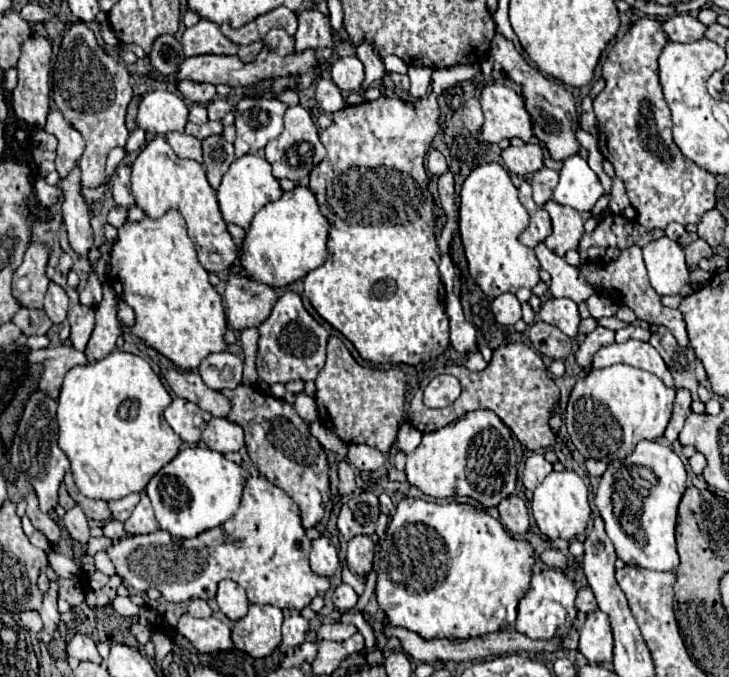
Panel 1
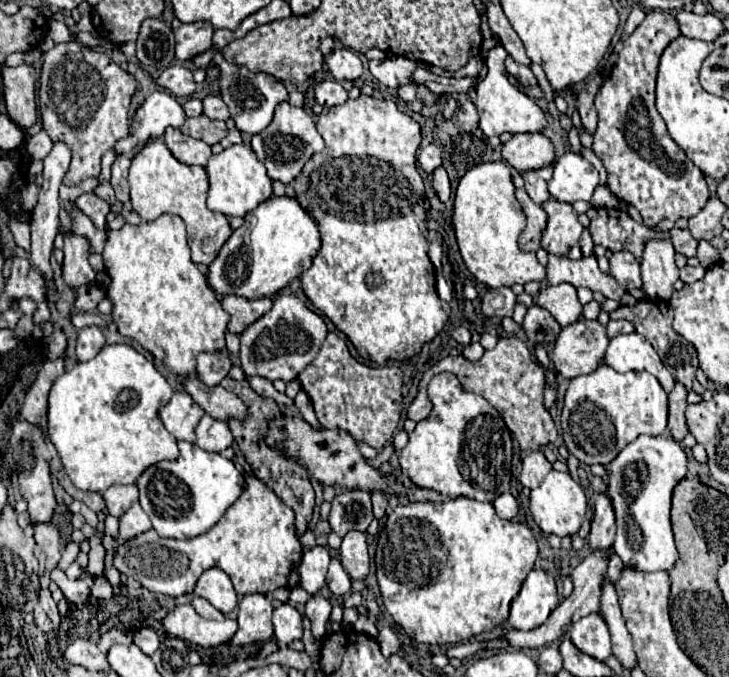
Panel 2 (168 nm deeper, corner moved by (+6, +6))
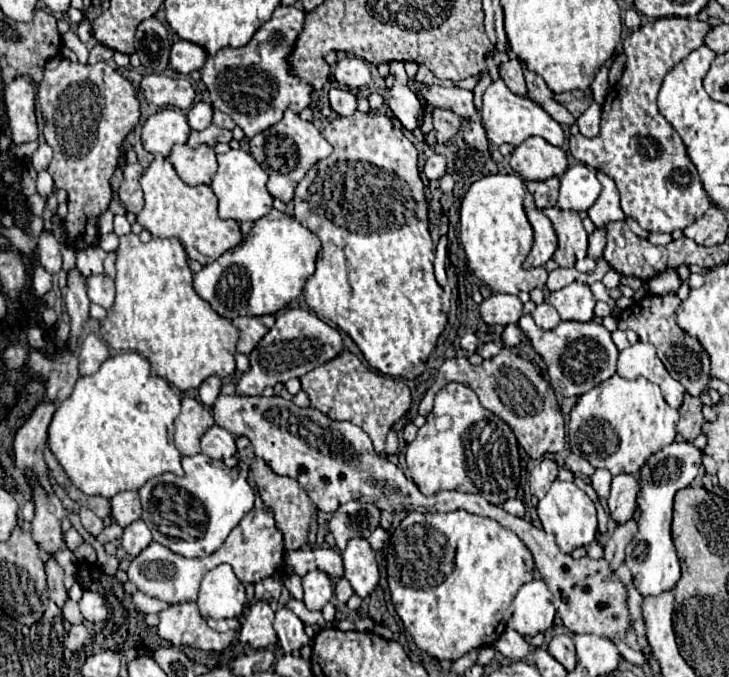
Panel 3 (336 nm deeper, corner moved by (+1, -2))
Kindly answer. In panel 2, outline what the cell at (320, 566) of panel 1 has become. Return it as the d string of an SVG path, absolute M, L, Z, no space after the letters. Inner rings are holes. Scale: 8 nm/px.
M314 546L314 548L306 550L302 556L302 562L300 562L300 568L298 568L300 586L306 592L316 594L324 586L328 564L330 564L330 552L326 546Z

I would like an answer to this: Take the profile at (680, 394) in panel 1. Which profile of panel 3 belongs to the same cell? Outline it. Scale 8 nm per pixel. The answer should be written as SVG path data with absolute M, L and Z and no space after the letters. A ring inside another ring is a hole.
M685 394L685 400L679 408L679 424L677 424L677 432L687 440L693 442L699 434L701 434L701 426L705 422L703 414L701 414L701 400L695 396Z

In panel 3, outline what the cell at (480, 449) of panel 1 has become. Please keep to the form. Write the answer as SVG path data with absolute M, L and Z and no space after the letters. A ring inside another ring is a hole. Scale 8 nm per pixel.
M451 382L437 392L427 422L419 428L415 440L407 444L407 468L413 482L425 496L437 494L441 490L457 490L457 492L475 492L491 504L503 504L505 500L515 498L517 494L519 474L521 474L519 444L513 430L493 412L485 410L479 404L477 394L469 386Z

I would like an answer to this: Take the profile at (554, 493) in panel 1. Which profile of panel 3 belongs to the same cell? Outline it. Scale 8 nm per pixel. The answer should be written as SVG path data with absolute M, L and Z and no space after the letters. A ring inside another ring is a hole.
M555 480L551 484L549 492L545 494L545 498L539 500L537 514L539 514L539 520L543 524L543 530L547 534L555 536L557 546L565 554L571 554L579 546L589 546L595 540L595 534L597 534L597 510L595 510L595 504L573 482Z

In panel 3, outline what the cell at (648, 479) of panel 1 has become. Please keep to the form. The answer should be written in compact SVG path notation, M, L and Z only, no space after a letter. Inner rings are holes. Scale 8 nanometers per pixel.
M681 440L665 446L661 452L653 454L647 464L639 472L639 498L637 508L641 510L639 518L639 532L627 546L625 562L633 574L633 586L641 596L657 596L675 588L681 578L681 566L671 542L671 510L673 510L673 496L677 490L687 488L699 468L701 468L703 452L695 448L691 442Z

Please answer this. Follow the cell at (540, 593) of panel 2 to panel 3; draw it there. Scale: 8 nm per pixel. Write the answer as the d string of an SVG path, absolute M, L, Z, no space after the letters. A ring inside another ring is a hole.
M535 578L521 586L511 606L511 626L521 636L535 636L553 626L555 606L551 602L547 584L541 578Z

